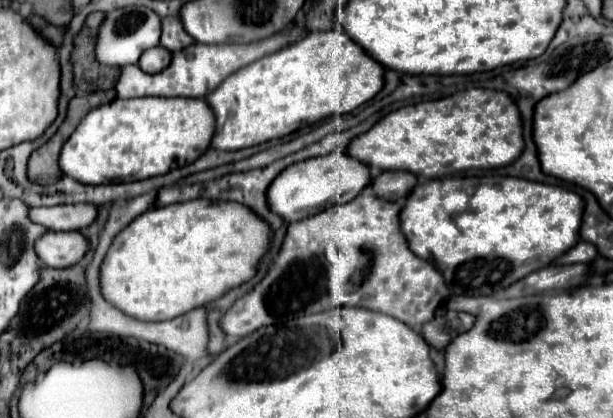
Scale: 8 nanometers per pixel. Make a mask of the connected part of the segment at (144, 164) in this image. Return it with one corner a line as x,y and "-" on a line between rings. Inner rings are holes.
117,99
85,115
71,139
63,145
59,167
71,179
91,185
165,175
203,155
209,149
213,131
215,117
203,99

